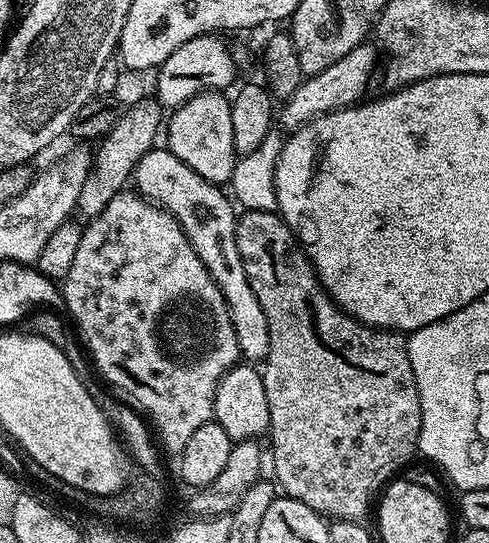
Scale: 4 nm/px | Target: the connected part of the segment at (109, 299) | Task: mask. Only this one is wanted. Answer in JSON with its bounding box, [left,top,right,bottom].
[61,191,240,455]

